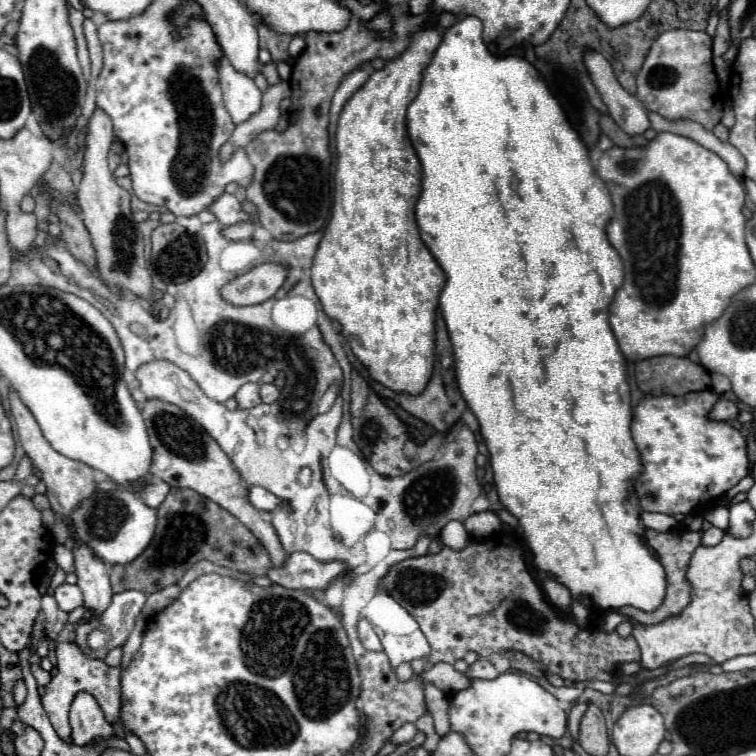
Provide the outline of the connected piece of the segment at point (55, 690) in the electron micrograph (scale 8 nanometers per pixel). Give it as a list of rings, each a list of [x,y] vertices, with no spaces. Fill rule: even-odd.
[[[60,642],[56,644],[56,658],[58,658],[58,672],[52,678],[52,682],[46,686],[46,692],[42,696],[42,706],[54,726],[54,730],[58,732],[58,736],[66,742],[70,742],[70,724],[68,724],[68,710],[70,704],[74,700],[74,694],[80,690],[90,692],[98,704],[102,706],[106,720],[108,722],[116,722],[120,716],[120,668],[112,668],[106,666],[102,660],[94,660],[86,654],[82,654],[82,650],[74,644],[74,642]]]

